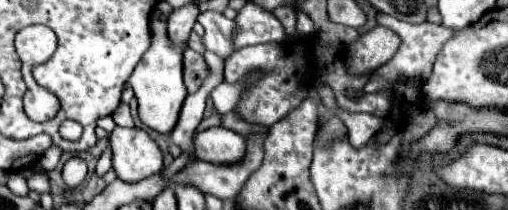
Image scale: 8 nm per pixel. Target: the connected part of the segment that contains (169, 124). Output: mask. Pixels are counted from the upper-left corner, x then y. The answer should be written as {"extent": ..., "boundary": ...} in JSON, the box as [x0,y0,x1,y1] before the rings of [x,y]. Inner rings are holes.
{"extent":[129,20,187,136],"boundary":[[[163,20],[151,22],[151,48],[145,52],[137,68],[133,70],[129,84],[139,102],[139,120],[155,130],[157,134],[169,136],[177,124],[177,116],[181,112],[181,104],[187,96],[187,88],[183,84],[183,48],[171,46],[167,38],[167,24]]]}

